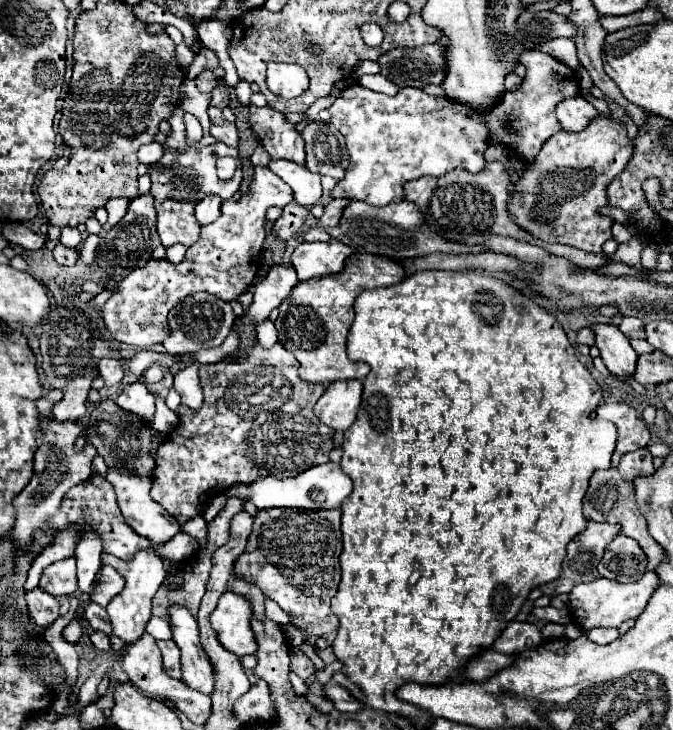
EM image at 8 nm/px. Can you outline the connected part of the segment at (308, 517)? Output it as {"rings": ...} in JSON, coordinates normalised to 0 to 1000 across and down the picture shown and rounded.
{"rings":[[[395,697],[377,705],[368,747],[351,766],[348,785],[377,796],[395,818],[431,842],[437,859],[481,873],[505,859],[502,845],[490,837],[490,821],[505,801],[505,755],[505,697]]]}

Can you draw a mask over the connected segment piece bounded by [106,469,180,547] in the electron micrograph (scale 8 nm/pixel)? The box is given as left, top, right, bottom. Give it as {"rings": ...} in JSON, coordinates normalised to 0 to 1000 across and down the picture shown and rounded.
{"rings":[[[160,642],[158,648],[158,656],[169,664],[172,670],[172,678],[175,678],[175,697],[184,708],[184,714],[205,730],[205,733],[217,733],[226,738],[226,749],[256,738],[264,727],[267,727],[267,719],[264,714],[247,703],[235,689],[229,689],[229,684],[223,681],[223,667],[226,667],[226,659],[223,656],[211,656],[205,648],[196,648],[196,645],[184,645],[184,642]]]}

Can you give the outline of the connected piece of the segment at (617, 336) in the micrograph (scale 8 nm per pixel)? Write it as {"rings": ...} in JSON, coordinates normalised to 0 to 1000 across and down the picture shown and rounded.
{"rings":[[[880,442],[874,445],[886,459],[886,475],[892,478],[892,489],[897,492],[900,503],[924,522],[945,505],[945,481],[936,475],[933,464],[915,445],[903,442]]]}

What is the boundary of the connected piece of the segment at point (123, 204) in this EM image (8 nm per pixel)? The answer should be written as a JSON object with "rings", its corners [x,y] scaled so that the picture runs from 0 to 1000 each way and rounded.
{"rings":[[[169,271],[165,273],[156,282],[160,296],[163,296],[163,305],[168,304],[168,296],[169,296],[169,308],[181,300],[181,297],[187,293],[187,289],[190,286],[190,273],[184,271]]]}

